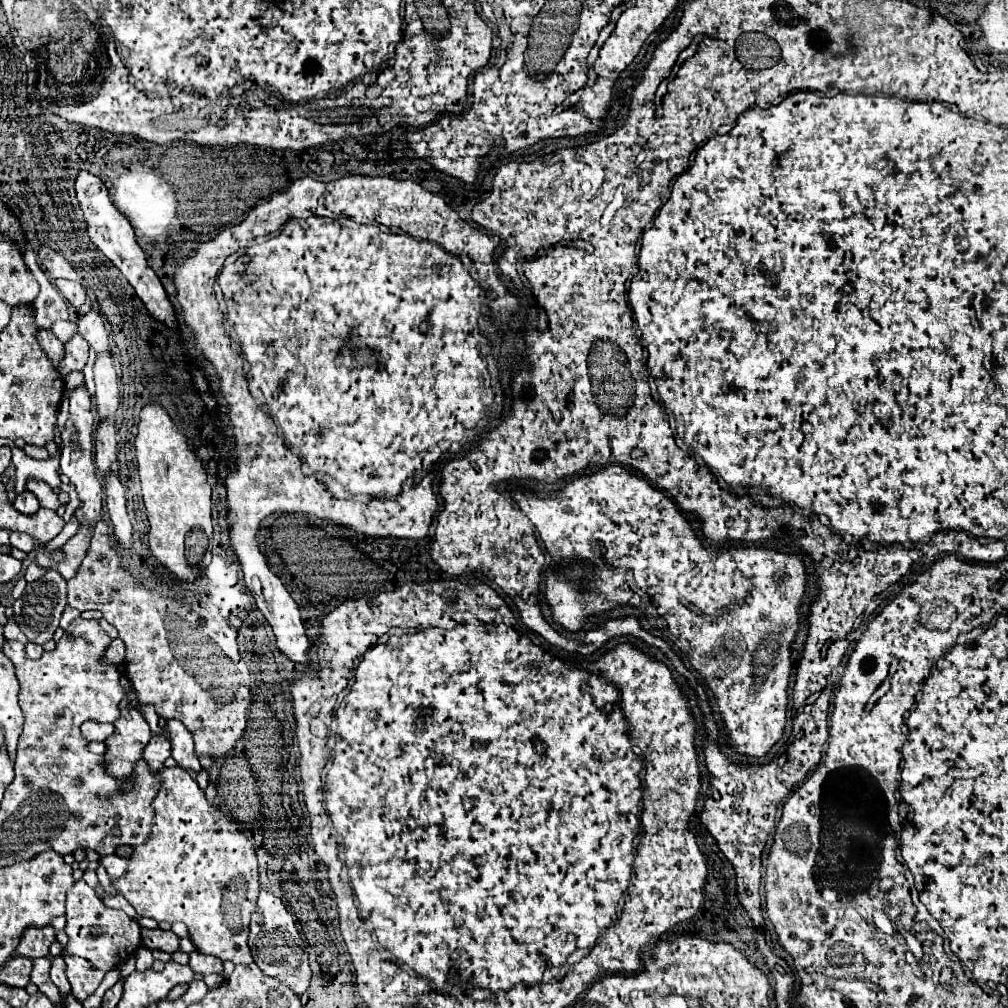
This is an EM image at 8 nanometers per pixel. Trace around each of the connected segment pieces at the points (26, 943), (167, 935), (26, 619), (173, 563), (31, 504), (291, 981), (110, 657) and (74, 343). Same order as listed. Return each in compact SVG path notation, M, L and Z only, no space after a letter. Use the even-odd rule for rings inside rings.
M45 925L45 927L27 927L21 935L21 941L19 941L19 955L21 957L29 957L29 959L35 959L35 957L45 957L49 953L49 945L51 941L55 939L55 929L51 925Z
M143 929L141 931L143 945L153 947L153 949L163 949L167 953L173 953L179 949L179 937L173 931L163 931L163 929Z
M47 569L41 579L27 583L23 595L15 601L15 621L29 641L43 645L53 637L53 631L57 631L59 617L65 607L67 607L67 581L55 569Z
M159 405L143 407L135 449L141 493L149 519L151 555L177 579L193 583L211 561L211 487L207 483L205 469L189 451L185 435L177 431L169 415Z
M29 491L19 493L19 495L15 497L13 505L15 505L15 509L19 509L21 513L27 513L27 515L37 513L37 509L39 509L39 501L37 501L37 497L35 497L33 493L29 493Z
M269 891L259 893L259 901L257 901L257 911L253 913L251 919L251 933L249 933L249 947L251 947L251 955L255 959L255 963L259 965L259 969L271 977L275 977L277 981L281 981L283 985L287 985L291 991L295 991L297 995L305 993L311 981L311 969L309 969L309 955L305 951L305 941L297 929L297 923L293 919L293 915L287 911L285 903L275 897Z
M113 639L109 643L109 647L105 649L101 661L105 665L119 665L119 663L123 663L125 661L125 643L121 639Z
M75 335L65 343L65 359L61 363L61 375L71 371L81 371L89 357L89 345L81 335Z

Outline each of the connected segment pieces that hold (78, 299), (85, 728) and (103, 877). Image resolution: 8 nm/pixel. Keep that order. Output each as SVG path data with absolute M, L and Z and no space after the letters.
M55 279L55 285L57 289L61 291L61 295L73 305L73 307L79 307L85 303L87 295L85 295L85 287L77 281L69 281L69 279Z
M85 721L81 725L81 733L89 741L103 741L103 737L113 733L113 723L97 723L97 721Z
M99 863L99 865L98 865L98 868L96 869L96 873L97 873L99 882L103 886L107 895L115 896L115 895L119 894L119 891L112 886L112 882L107 874L105 868L103 867L103 865L101 863Z

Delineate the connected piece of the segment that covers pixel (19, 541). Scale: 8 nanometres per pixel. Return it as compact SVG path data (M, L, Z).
M11 531L11 547L17 547L25 553L33 551L35 549L35 539L29 535L29 533L17 533L17 531Z

